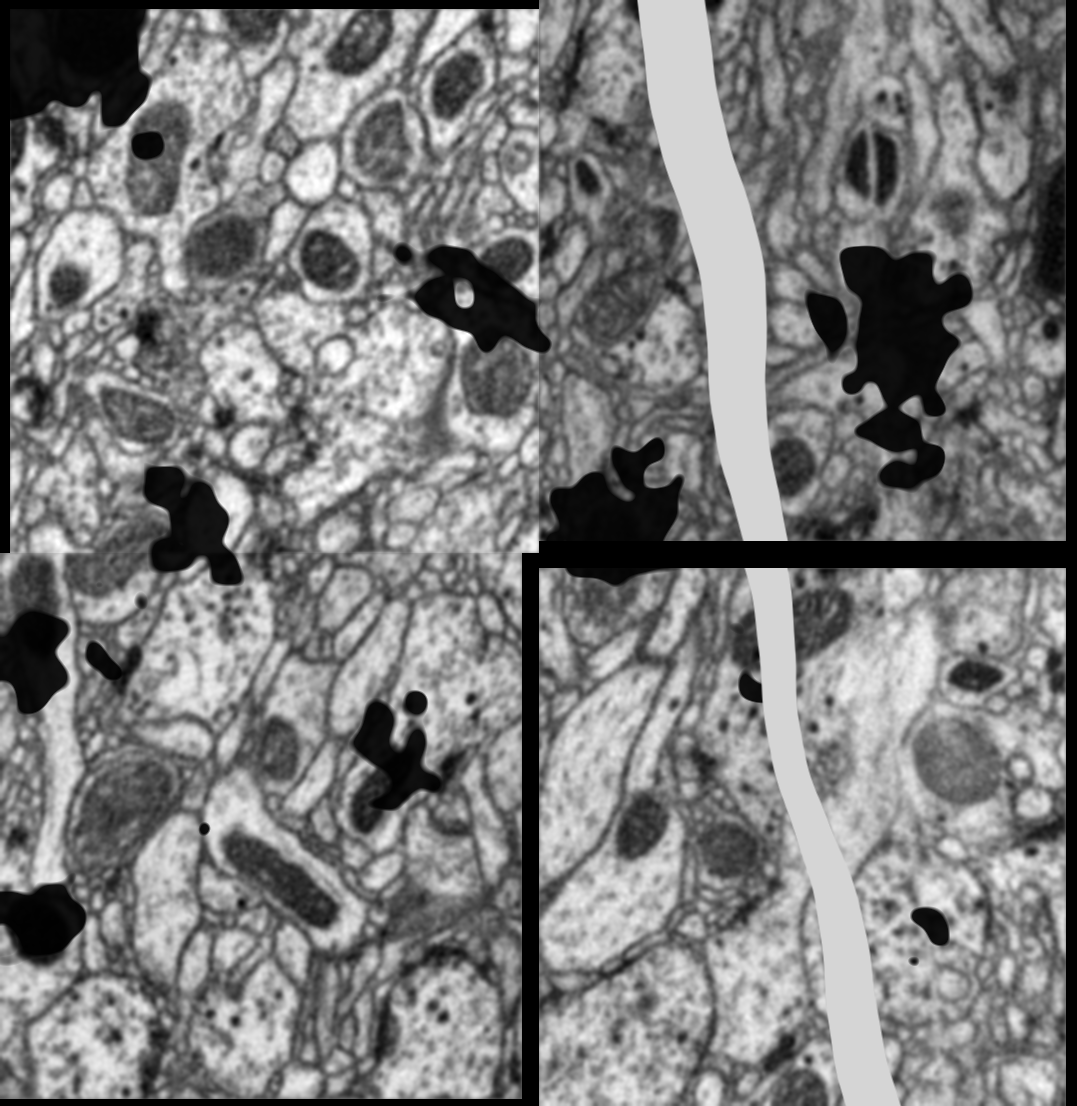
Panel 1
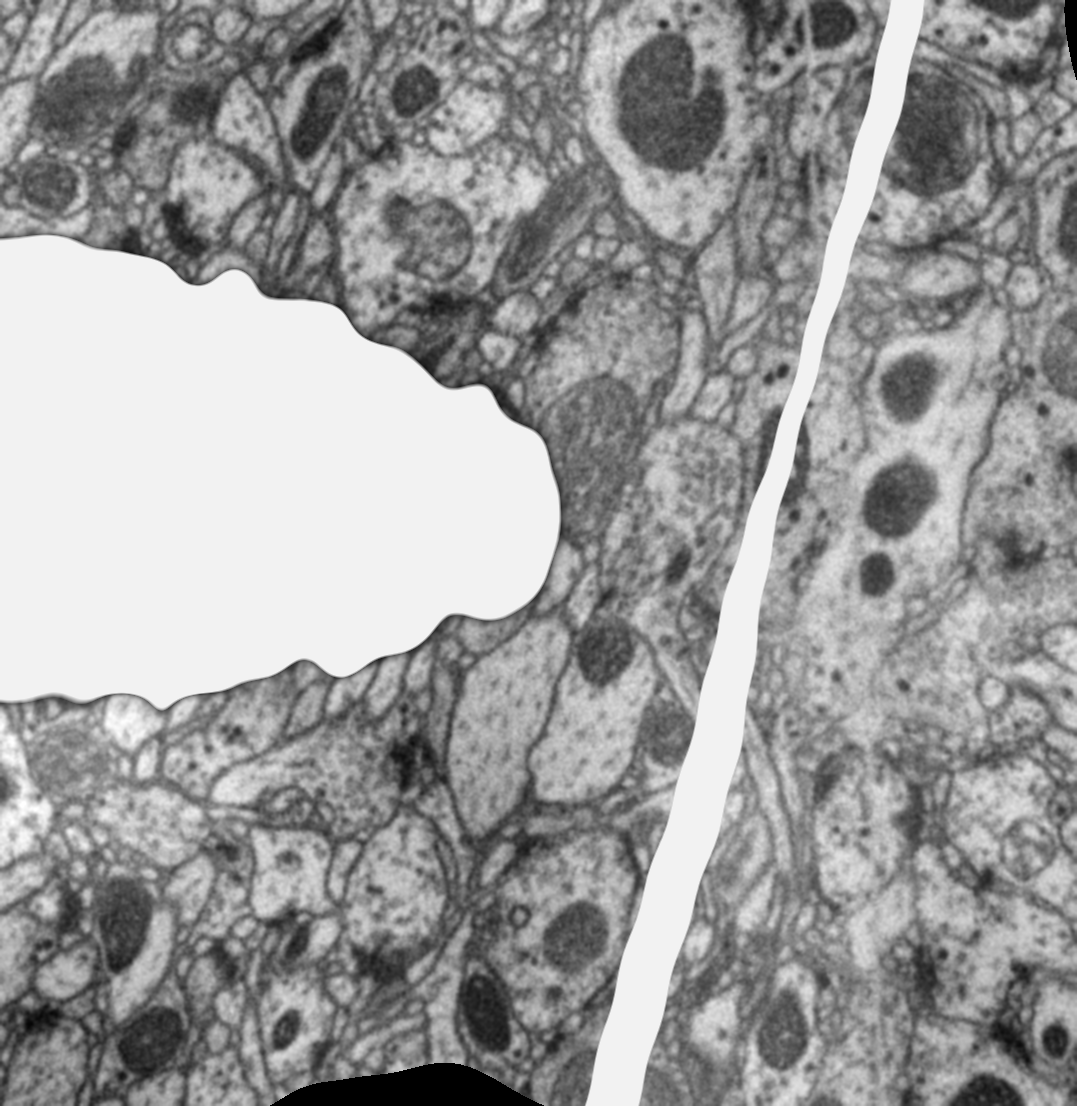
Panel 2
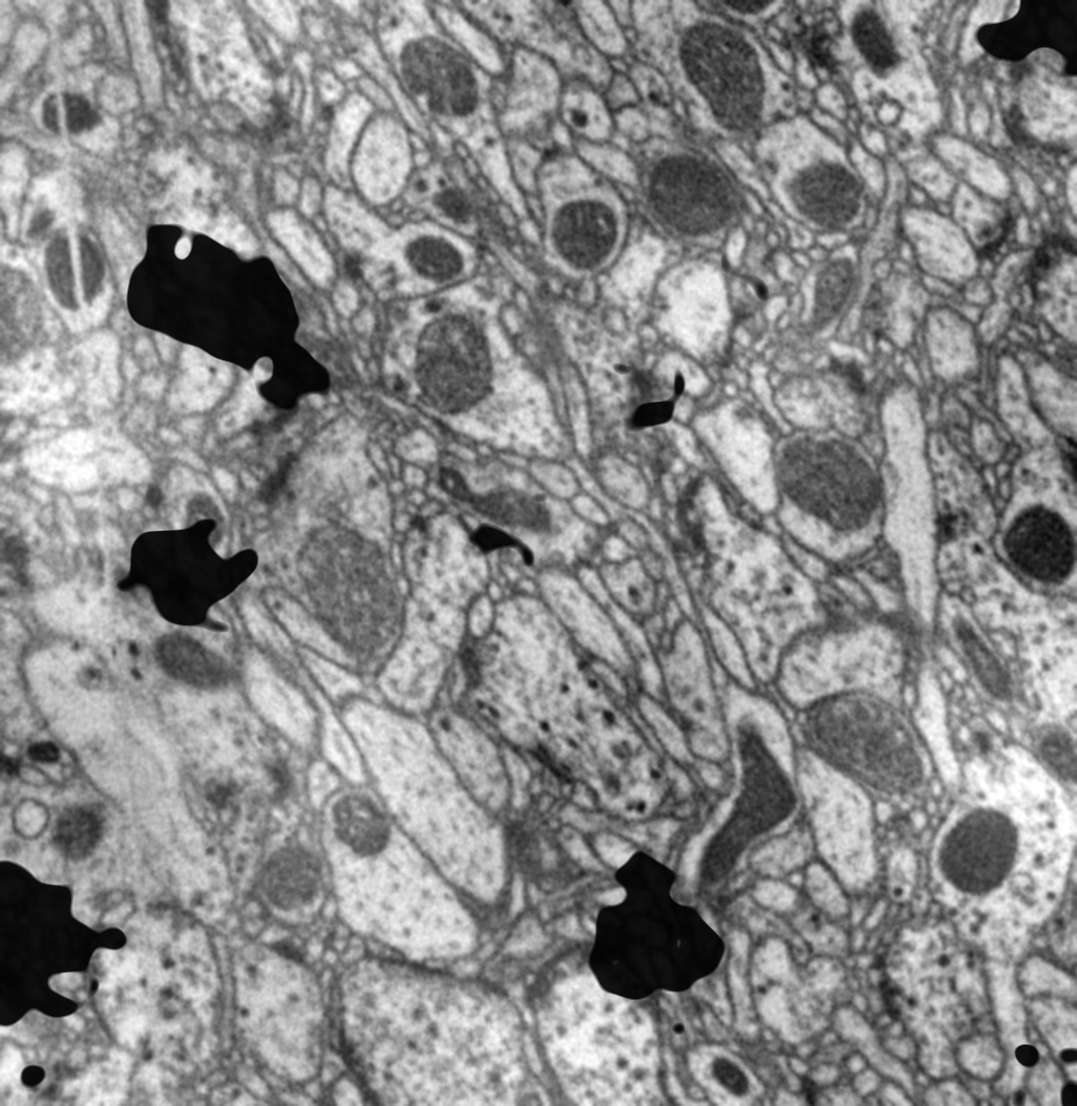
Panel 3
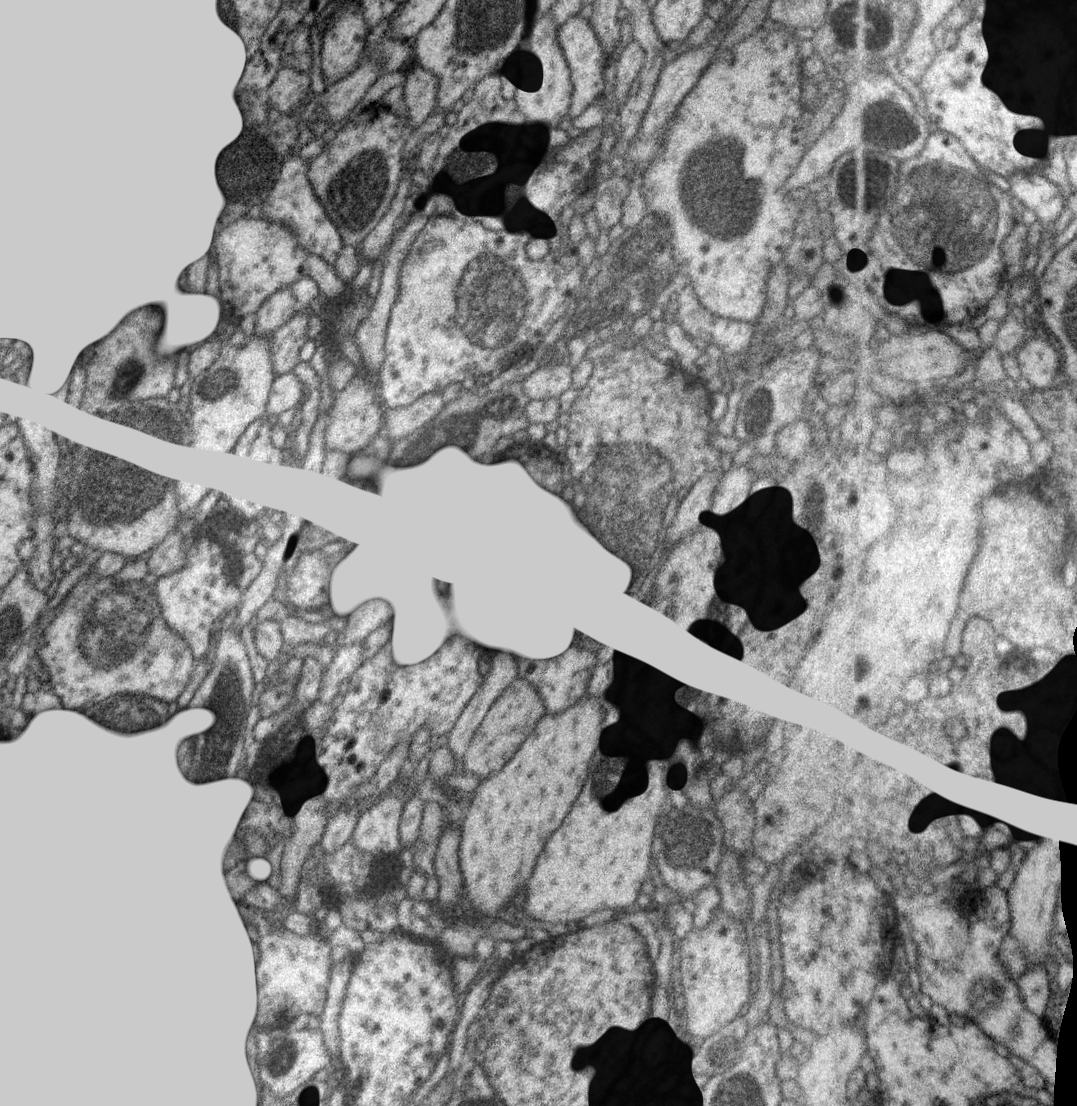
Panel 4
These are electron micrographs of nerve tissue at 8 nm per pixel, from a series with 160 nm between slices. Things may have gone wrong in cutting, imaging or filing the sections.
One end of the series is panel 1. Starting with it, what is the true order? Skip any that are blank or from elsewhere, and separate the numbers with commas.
1, 3, 4, 2

